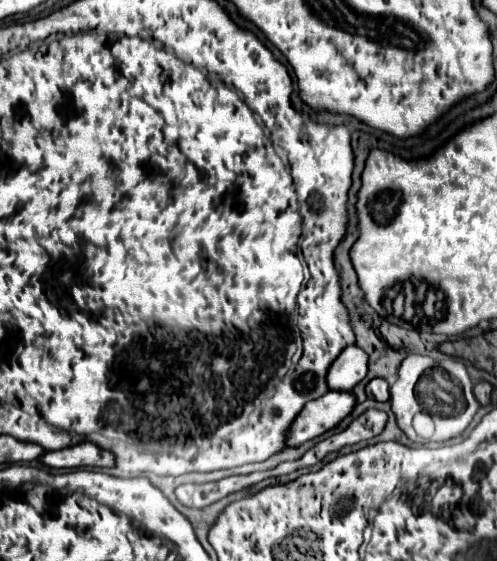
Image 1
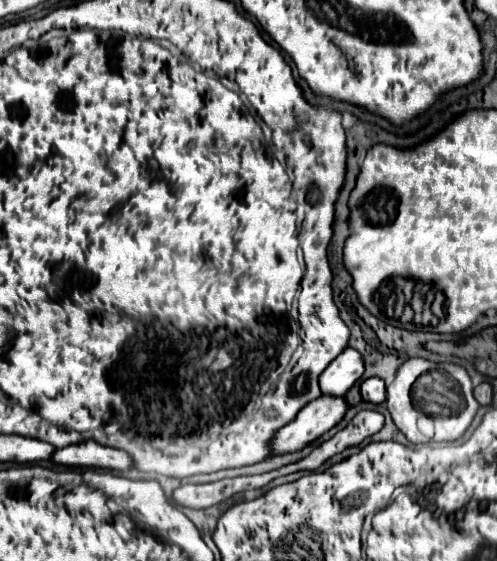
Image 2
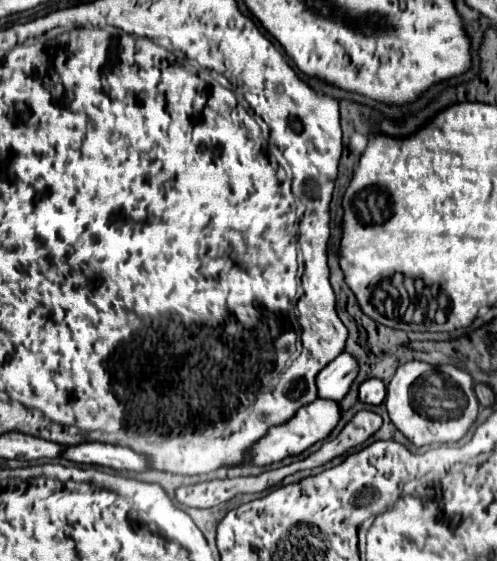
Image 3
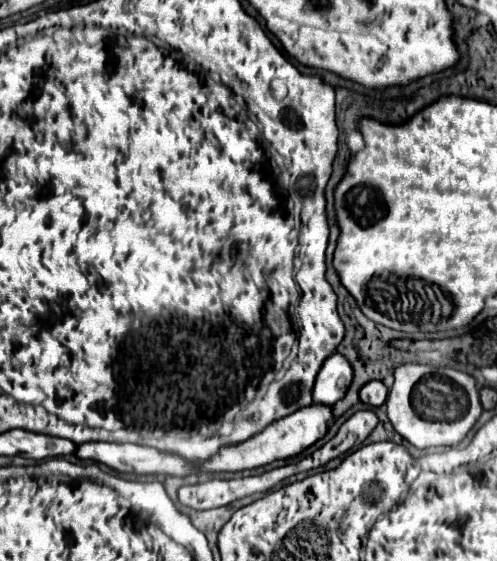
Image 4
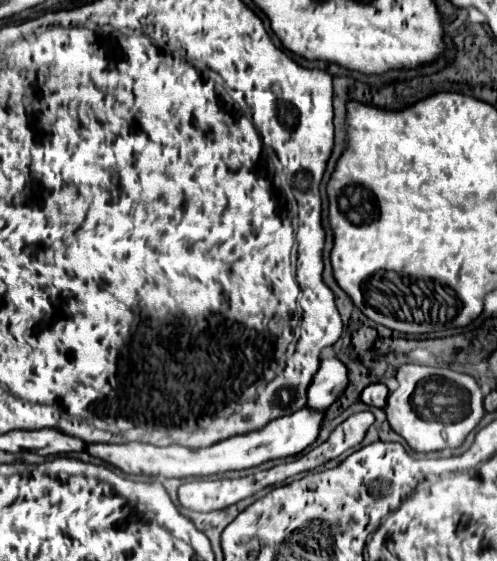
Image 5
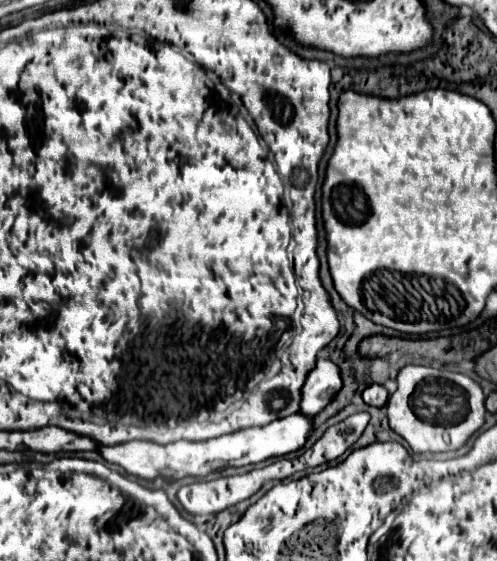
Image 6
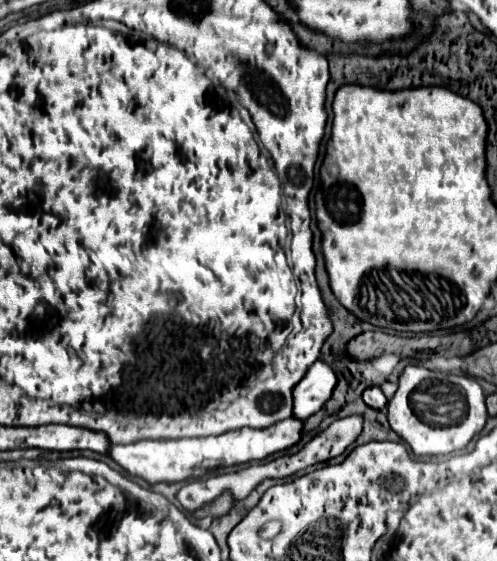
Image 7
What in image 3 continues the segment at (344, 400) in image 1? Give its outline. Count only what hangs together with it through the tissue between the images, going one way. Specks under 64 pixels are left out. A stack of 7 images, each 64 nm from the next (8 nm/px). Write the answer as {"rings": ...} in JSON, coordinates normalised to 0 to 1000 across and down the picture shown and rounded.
{"rings":[[[640,709],[628,720],[620,720],[620,727],[604,727],[604,734],[596,734],[596,742],[588,749],[579,749],[579,756],[543,763],[539,777],[531,777],[531,784],[523,784],[523,791],[515,791],[515,806],[507,806],[503,827],[531,831],[531,827],[563,824],[579,813],[596,813],[596,809],[612,806],[616,799],[624,799],[628,791],[652,784],[672,766],[680,749],[684,749],[684,720],[672,713]]]}

